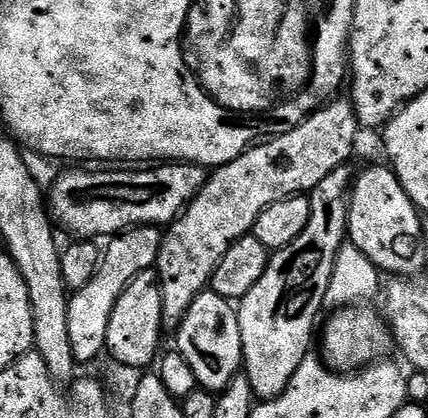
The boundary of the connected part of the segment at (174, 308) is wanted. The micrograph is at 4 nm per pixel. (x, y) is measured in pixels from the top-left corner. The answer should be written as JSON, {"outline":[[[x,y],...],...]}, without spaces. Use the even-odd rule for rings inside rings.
{"outline":[[[337,97],[328,105],[313,112],[295,129],[282,135],[274,135],[268,141],[258,142],[235,161],[224,163],[206,178],[201,190],[194,195],[188,207],[168,224],[161,237],[161,248],[157,258],[156,273],[161,285],[161,326],[166,332],[176,332],[183,321],[191,301],[200,291],[210,286],[215,265],[227,253],[227,249],[244,235],[250,234],[263,209],[275,205],[275,201],[283,201],[292,195],[305,195],[327,177],[327,173],[335,173],[335,169],[346,166],[353,155],[353,146],[357,143],[359,124],[353,114],[353,104],[348,98]]]}

